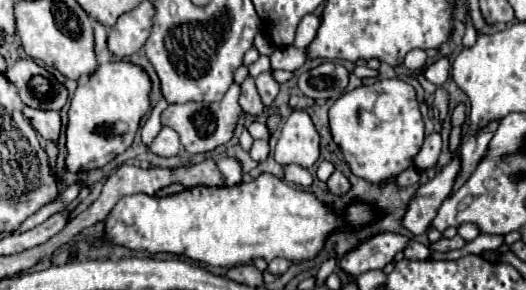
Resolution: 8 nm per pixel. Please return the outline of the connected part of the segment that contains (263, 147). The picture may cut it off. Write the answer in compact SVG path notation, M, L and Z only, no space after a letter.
M254 141L252 149L250 149L250 157L252 157L254 161L258 161L258 163L260 163L260 161L266 161L268 153L270 153L268 141Z

